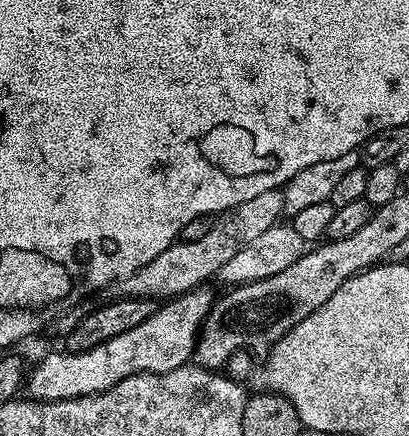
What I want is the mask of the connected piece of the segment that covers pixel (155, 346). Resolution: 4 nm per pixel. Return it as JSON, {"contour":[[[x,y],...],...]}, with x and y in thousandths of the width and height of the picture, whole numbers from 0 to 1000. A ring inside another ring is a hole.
{"contour":[[[511,658],[472,663],[462,672],[443,672],[438,679],[406,688],[377,706],[374,720],[340,750],[320,750],[320,759],[301,759],[301,768],[281,768],[281,778],[262,778],[262,787],[242,787],[242,796],[222,796],[213,805],[191,810],[120,810],[81,846],[81,858],[66,865],[66,901],[83,920],[152,920],[154,915],[183,915],[210,911],[225,901],[249,901],[281,878],[311,869],[325,856],[406,856],[428,851],[428,842],[465,835],[482,796],[482,764],[491,757],[501,725],[511,720],[511,706],[521,702],[526,672]]]}

